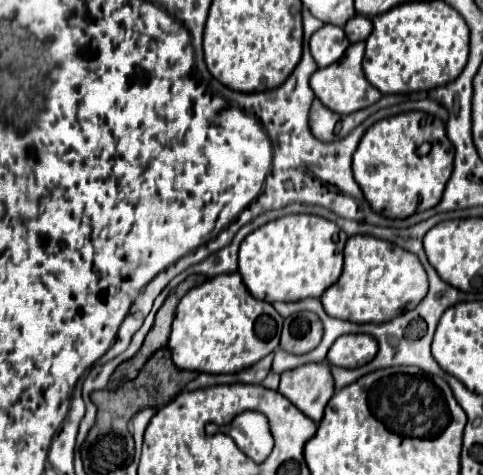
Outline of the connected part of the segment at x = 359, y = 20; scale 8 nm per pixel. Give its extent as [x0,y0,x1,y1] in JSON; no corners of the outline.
[344,15,372,43]

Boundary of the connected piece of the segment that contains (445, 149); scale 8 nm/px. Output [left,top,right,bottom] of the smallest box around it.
[352,111,454,219]

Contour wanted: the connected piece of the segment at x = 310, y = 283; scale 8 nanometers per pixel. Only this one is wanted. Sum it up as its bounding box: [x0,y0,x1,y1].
[238,215,346,303]

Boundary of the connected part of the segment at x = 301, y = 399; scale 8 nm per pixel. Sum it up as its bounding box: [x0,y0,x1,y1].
[278,363,334,423]

